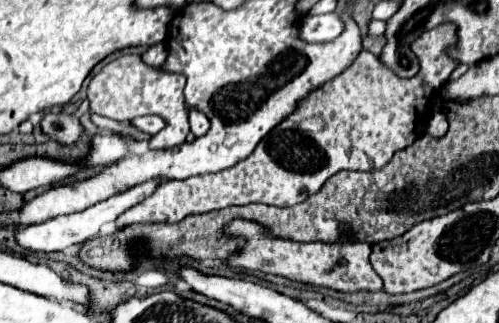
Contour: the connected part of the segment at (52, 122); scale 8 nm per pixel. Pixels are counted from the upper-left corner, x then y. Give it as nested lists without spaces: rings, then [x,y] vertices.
[[[85,99],[75,113],[45,111],[39,127],[49,139],[57,141],[59,145],[69,145],[71,147],[83,135],[83,125],[81,125],[80,117],[89,110],[89,100]]]

